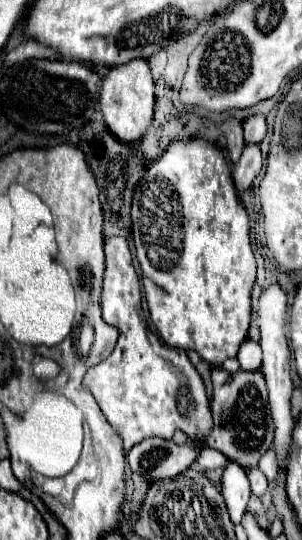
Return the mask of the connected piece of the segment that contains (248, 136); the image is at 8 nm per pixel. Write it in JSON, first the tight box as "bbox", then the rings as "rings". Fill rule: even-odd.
{"bbox":[244,115,266,141],"rings":[[[252,115],[244,121],[244,141],[262,141],[266,135],[266,119],[264,115]]]}

